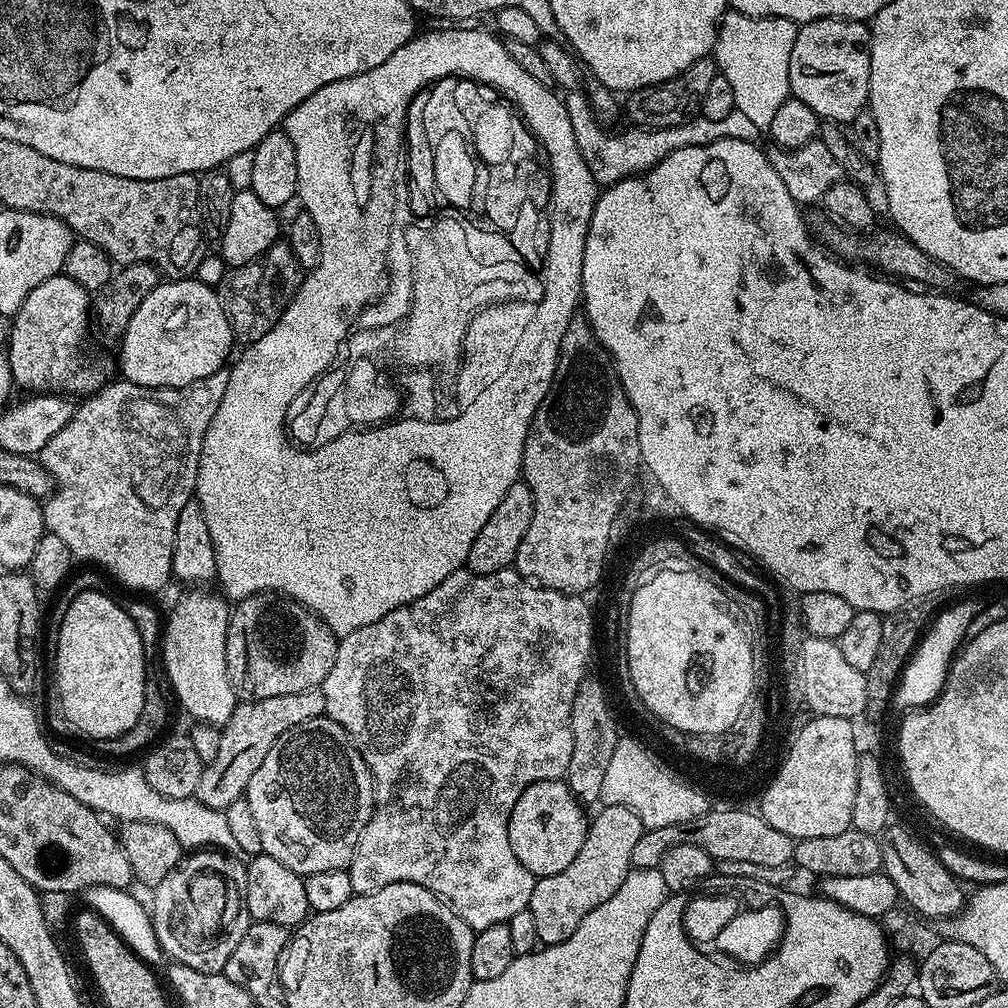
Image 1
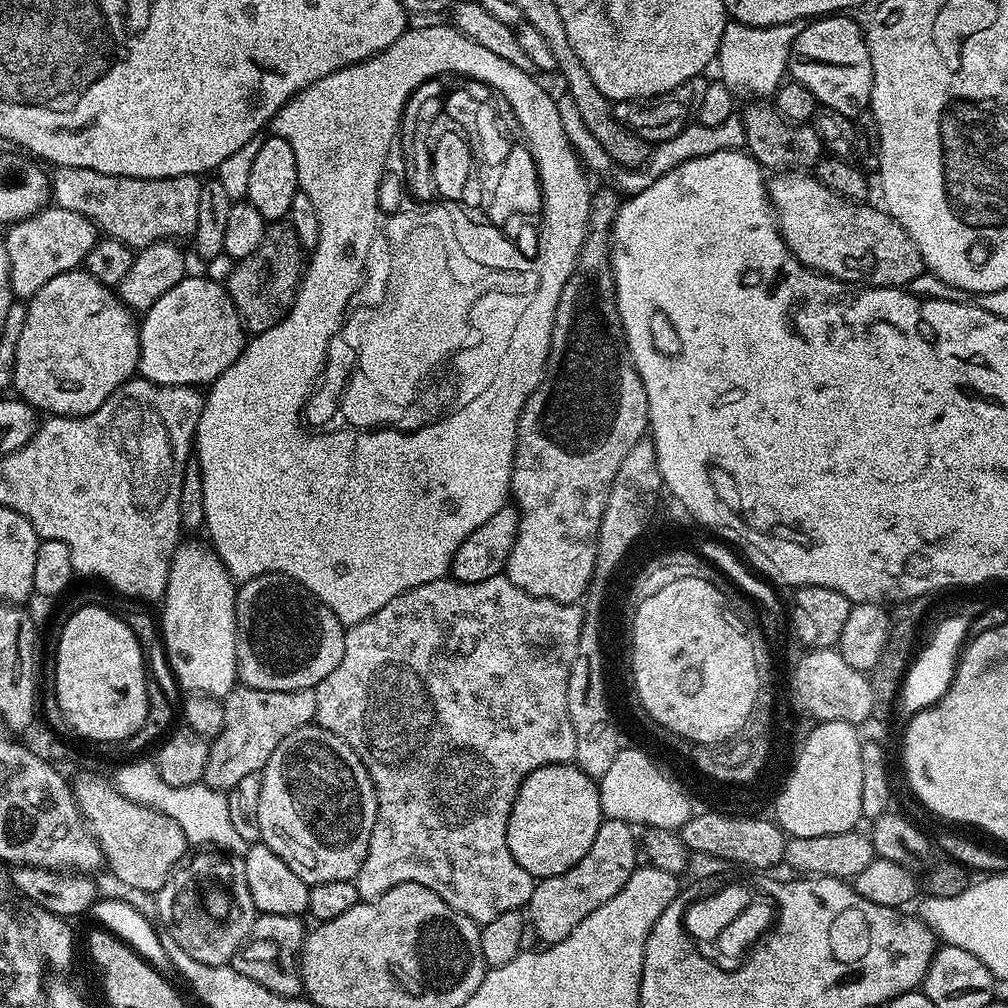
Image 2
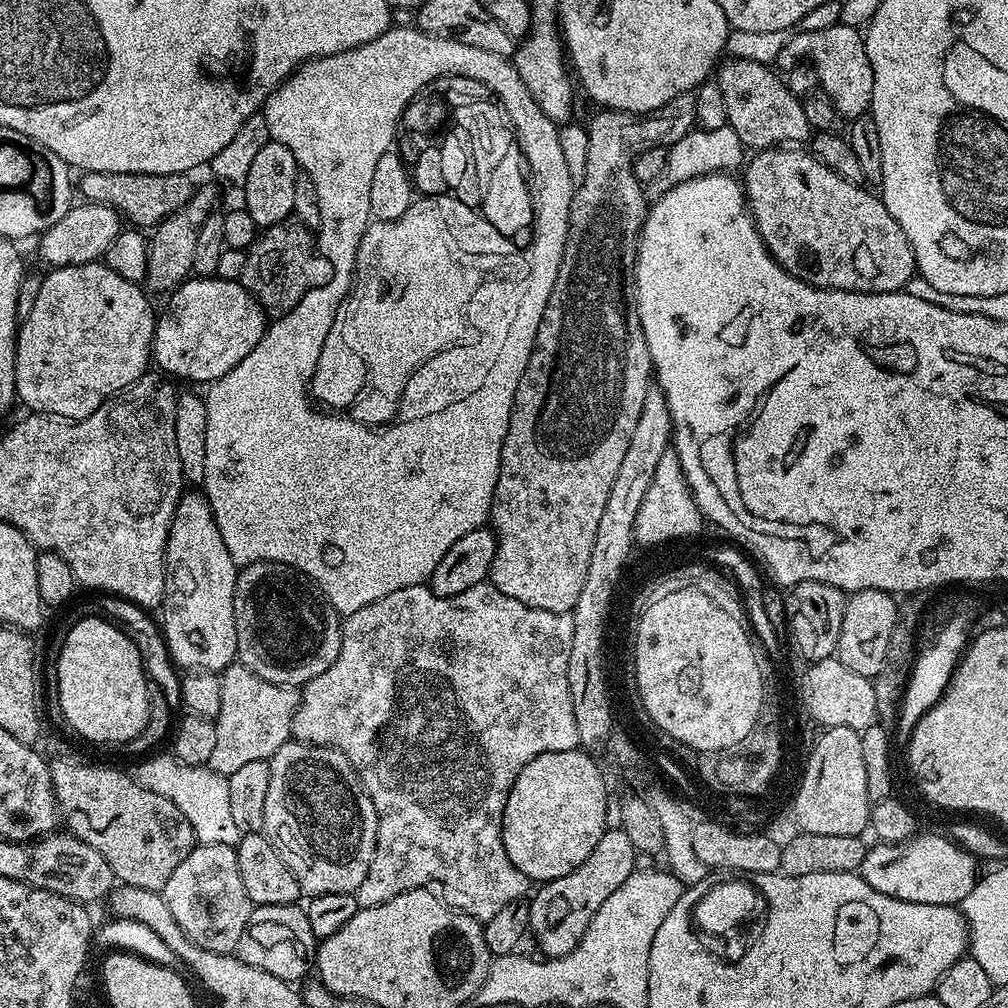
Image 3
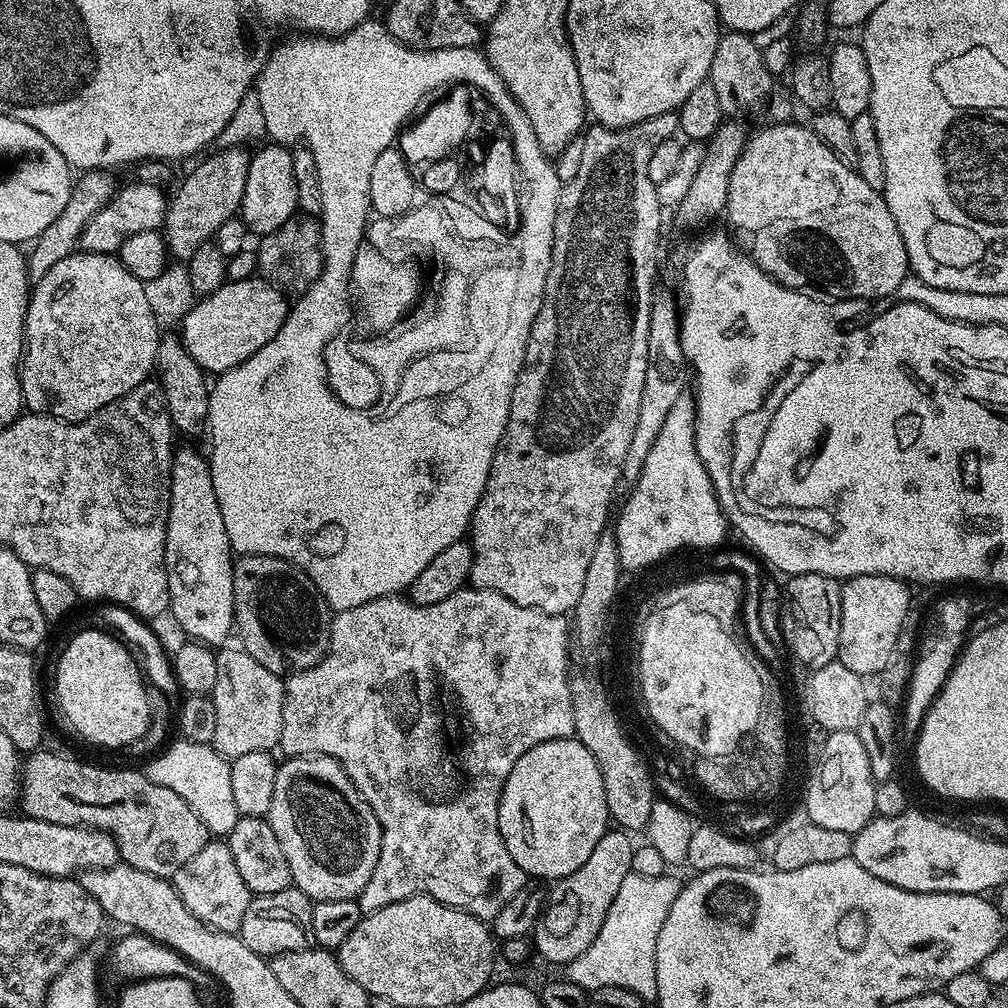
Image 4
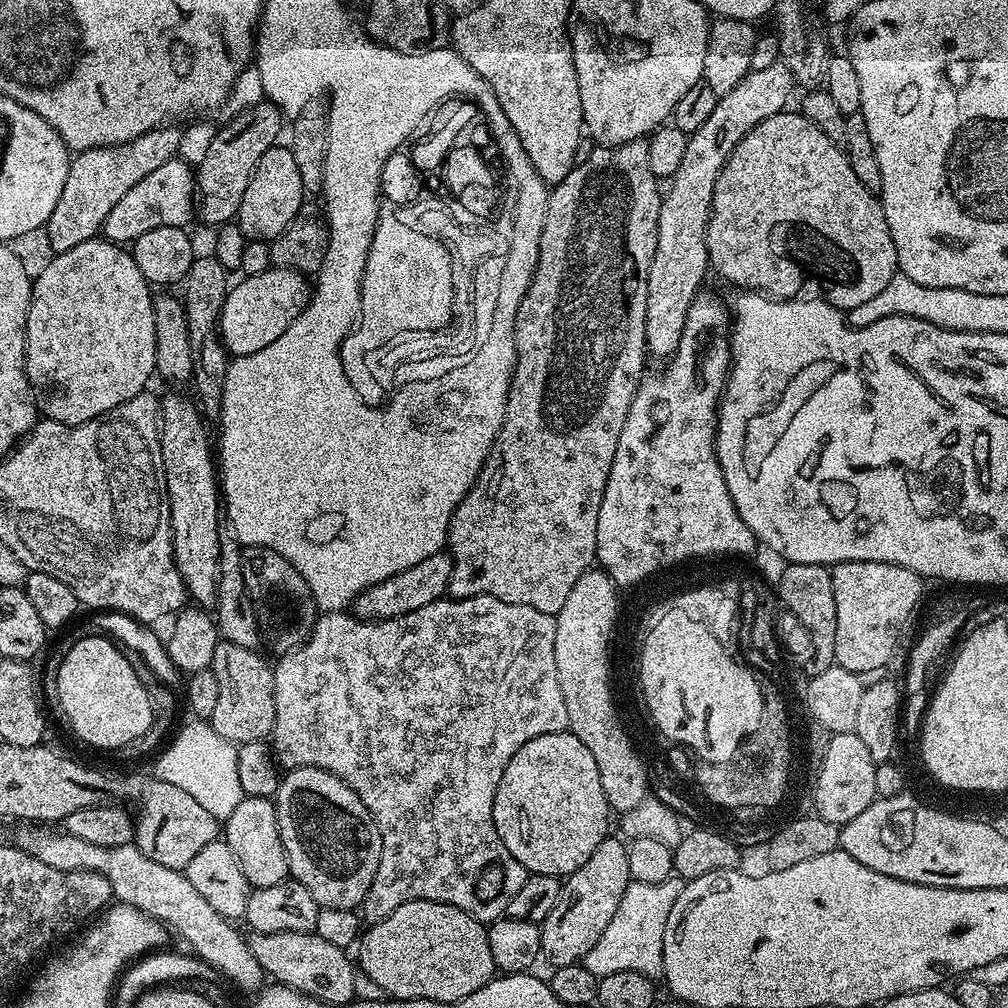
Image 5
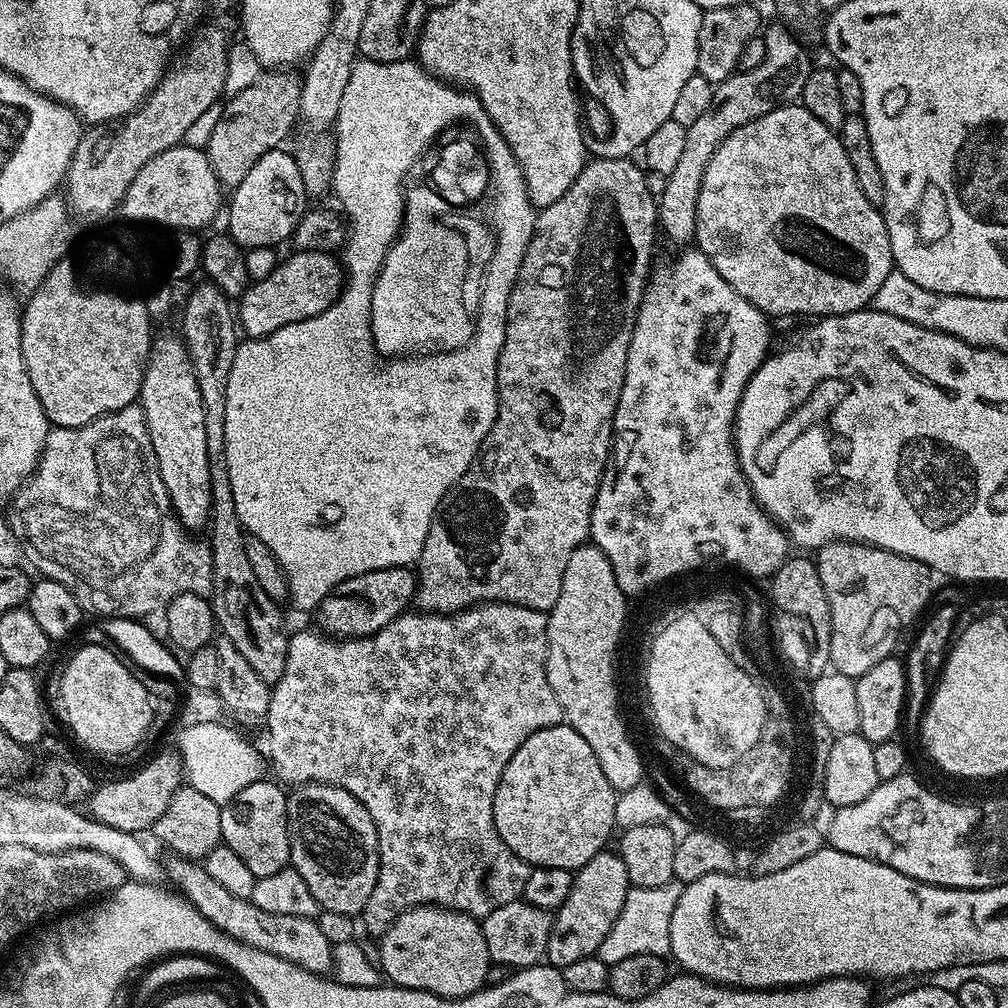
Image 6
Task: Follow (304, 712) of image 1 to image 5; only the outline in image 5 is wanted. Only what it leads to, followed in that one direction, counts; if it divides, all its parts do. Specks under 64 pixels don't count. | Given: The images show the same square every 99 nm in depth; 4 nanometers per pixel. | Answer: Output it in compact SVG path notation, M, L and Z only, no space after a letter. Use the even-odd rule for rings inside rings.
M221 639L216 643L212 673L218 678L218 703L210 718L212 728L231 744L241 745L271 737L274 726L274 668L255 648Z

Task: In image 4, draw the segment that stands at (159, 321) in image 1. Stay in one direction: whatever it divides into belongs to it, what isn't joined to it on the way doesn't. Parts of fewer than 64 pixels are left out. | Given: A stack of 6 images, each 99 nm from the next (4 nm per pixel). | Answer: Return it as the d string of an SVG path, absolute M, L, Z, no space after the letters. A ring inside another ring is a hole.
M263 278L228 280L209 296L195 301L179 325L178 335L185 350L205 373L225 372L258 354L258 350L262 350L262 346L282 330L282 322L286 322L290 307L287 298L275 284L269 284Z

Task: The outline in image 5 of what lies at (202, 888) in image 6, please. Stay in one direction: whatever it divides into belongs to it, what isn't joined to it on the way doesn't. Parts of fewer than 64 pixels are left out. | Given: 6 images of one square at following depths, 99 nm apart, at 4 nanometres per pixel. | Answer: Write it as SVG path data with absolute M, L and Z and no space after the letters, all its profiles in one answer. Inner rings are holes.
M253 931L247 937L248 949L254 958L258 958L258 966L273 981L284 984L288 988L298 990L302 994L312 996L316 1000L326 1002L329 1006L346 1006L354 999L354 978L357 971L354 960L348 957L345 949L326 942L317 932L262 932Z

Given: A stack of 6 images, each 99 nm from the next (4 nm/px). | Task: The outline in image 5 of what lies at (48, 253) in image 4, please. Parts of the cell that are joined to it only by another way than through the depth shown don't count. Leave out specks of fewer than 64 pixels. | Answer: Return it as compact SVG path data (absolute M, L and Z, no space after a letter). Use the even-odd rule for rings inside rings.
M161 126L152 128L125 144L87 148L84 152L75 153L69 159L68 170L64 173L64 185L62 195L58 197L58 206L54 206L54 214L50 214L46 225L51 251L58 253L74 250L78 242L97 239L110 210L114 210L114 205L137 182L142 182L146 174L158 170L162 162L170 162L177 155L180 133L179 127Z

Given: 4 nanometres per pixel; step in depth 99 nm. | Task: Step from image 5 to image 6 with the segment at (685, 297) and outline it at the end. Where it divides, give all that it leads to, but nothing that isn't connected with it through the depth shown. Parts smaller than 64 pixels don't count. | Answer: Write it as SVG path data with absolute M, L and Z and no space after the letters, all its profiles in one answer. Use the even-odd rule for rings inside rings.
M777 26L763 33L766 42L766 58L754 70L737 71L712 89L712 105L689 128L680 161L667 176L664 187L658 192L658 228L684 246L696 235L696 211L698 190L702 190L702 174L718 146L746 122L758 118L763 112L780 108L800 100L810 71L808 52L803 48L801 37L788 28ZM801 44L801 45L800 45ZM688 240L688 241L687 241Z

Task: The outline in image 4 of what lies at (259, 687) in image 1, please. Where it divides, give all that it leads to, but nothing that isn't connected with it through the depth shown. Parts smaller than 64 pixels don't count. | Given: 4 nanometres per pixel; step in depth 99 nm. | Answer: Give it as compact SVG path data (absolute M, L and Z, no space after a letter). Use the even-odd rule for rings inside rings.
M241 556L235 557L232 565L234 578L234 602L232 614L234 628L240 632L239 643L250 654L281 678L294 672L301 672L314 666L321 658L327 656L332 643L332 616L330 609L322 598L322 594L314 586L314 582L301 568L295 568L290 562L273 556Z

